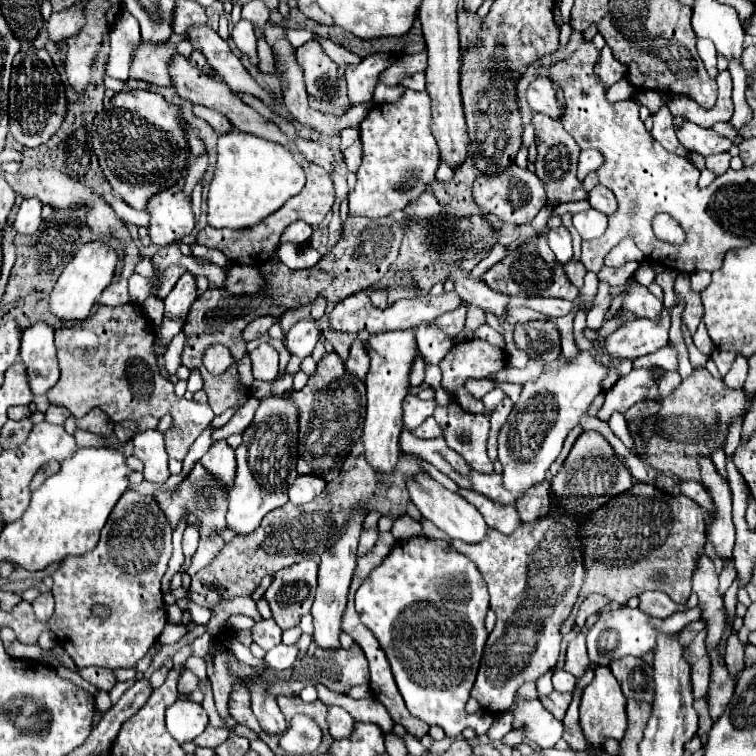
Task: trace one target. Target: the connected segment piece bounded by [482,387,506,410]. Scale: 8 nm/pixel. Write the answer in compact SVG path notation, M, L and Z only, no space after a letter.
M496 387L482 398L482 402L484 402L484 406L486 406L488 410L494 410L504 396L506 396L506 394L504 394L500 388Z

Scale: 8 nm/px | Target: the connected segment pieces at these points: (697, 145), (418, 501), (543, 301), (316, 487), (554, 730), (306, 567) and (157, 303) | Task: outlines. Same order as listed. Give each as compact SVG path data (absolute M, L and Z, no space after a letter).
M688 120L682 122L682 126L674 126L674 132L680 140L680 144L690 150L690 152L698 152L702 156L708 154L718 154L718 152L728 152L732 146L732 140L722 138L718 134L714 134L708 128L700 128Z
M420 474L416 476L410 484L408 484L408 490L410 490L410 496L412 496L412 502L414 506L422 512L422 516L430 522L434 522L440 530L444 530L450 538L458 538L466 544L480 544L484 538L486 538L486 532L488 532L488 526L482 518L482 514L470 504L466 502L462 496L446 490L440 482L436 482L434 478L426 476L426 474Z
M528 298L526 306L536 310L536 312L542 312L542 314L554 318L554 316L570 314L572 308L574 308L574 302L560 300L560 298Z
M298 476L294 484L290 486L290 502L296 506L312 502L316 496L320 496L326 488L324 480L318 480L318 476Z
M536 698L522 700L518 704L512 724L514 728L522 728L526 732L526 738L540 748L554 748L564 736L564 724L556 720Z
M302 560L290 568L280 570L270 588L266 600L270 604L276 624L286 630L298 626L300 618L310 612L318 580L318 562Z
M149 297L142 304L142 309L146 314L147 318L150 322L152 322L152 326L154 328L158 328L162 323L162 318L164 316L164 303L158 297Z

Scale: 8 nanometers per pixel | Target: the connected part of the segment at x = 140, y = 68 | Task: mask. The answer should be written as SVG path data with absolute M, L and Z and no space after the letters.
M140 44L138 50L134 52L130 78L144 80L154 86L174 86L168 72L174 56L176 56L174 44L166 44L162 48L146 48L146 44Z

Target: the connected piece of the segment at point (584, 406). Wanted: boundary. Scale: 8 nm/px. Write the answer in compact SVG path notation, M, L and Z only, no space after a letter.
M580 350L576 358L558 358L546 364L544 372L522 386L522 394L514 404L506 424L498 436L498 460L502 462L504 488L524 496L532 486L546 478L546 470L558 458L564 438L580 424L594 398L602 392L602 380L608 376L608 366L596 362L590 350Z

